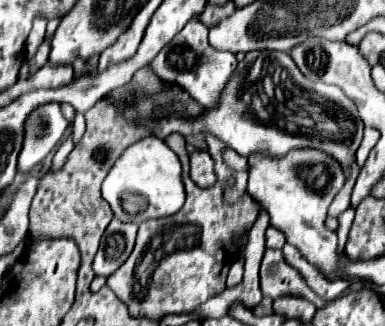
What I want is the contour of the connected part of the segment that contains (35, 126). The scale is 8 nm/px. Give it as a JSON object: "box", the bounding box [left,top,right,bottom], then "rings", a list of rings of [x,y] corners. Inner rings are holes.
{"box":[18,105,68,173],"rings":[[[42,105],[26,119],[26,137],[18,155],[18,171],[30,173],[62,139],[68,129],[68,121],[62,115],[62,105]]]}

